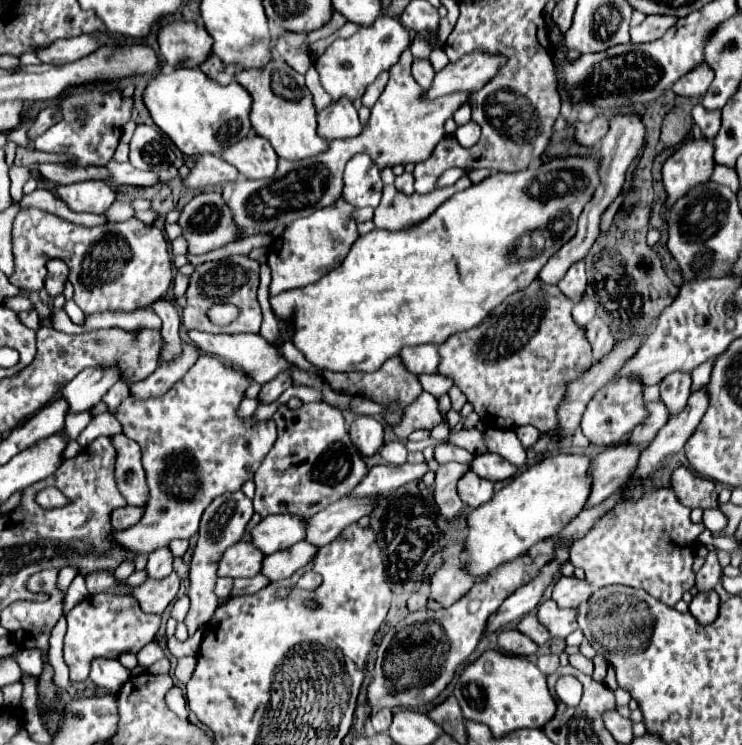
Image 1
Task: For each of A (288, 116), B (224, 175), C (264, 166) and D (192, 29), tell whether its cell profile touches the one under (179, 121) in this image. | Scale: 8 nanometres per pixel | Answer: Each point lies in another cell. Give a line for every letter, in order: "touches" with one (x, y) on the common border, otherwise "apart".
A: touches (251, 101)
B: touches (209, 153)
C: touches (234, 143)
D: touches (183, 66)

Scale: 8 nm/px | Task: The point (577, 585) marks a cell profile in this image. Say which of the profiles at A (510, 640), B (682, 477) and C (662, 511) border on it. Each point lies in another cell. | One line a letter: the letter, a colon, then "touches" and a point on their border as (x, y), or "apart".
A: apart
B: apart
C: touches (589, 583)

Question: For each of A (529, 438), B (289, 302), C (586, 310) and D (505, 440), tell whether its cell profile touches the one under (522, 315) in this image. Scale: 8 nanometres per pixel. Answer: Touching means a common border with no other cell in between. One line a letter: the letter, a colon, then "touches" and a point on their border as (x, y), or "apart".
A: touches (531, 425)
B: touches (489, 314)
C: touches (573, 320)
D: touches (500, 427)

